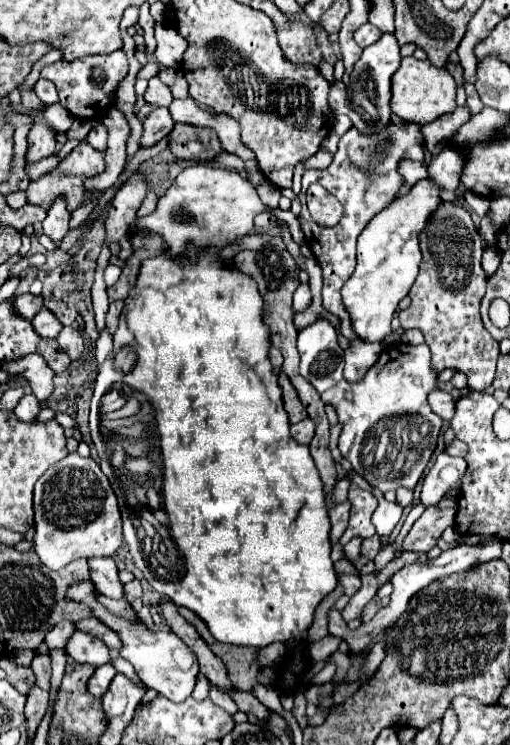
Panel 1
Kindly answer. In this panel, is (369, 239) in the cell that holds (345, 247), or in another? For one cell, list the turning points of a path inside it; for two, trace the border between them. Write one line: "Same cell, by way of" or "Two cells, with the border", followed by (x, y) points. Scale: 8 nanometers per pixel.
Two cells, with the border (343, 287), (356, 269), (356, 244), (359, 235), (369, 224), (369, 221), (388, 205)

